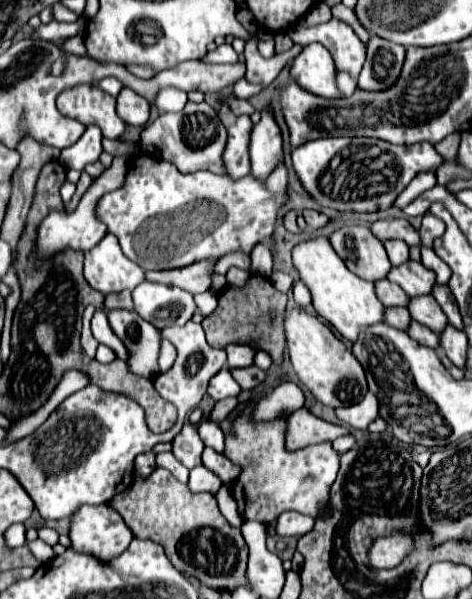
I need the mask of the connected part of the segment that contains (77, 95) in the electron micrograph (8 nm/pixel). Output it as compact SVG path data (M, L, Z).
M80 84L64 90L56 98L56 106L68 118L74 118L86 126L100 126L104 138L118 140L126 130L124 120L116 112L116 98L102 92L100 88Z

